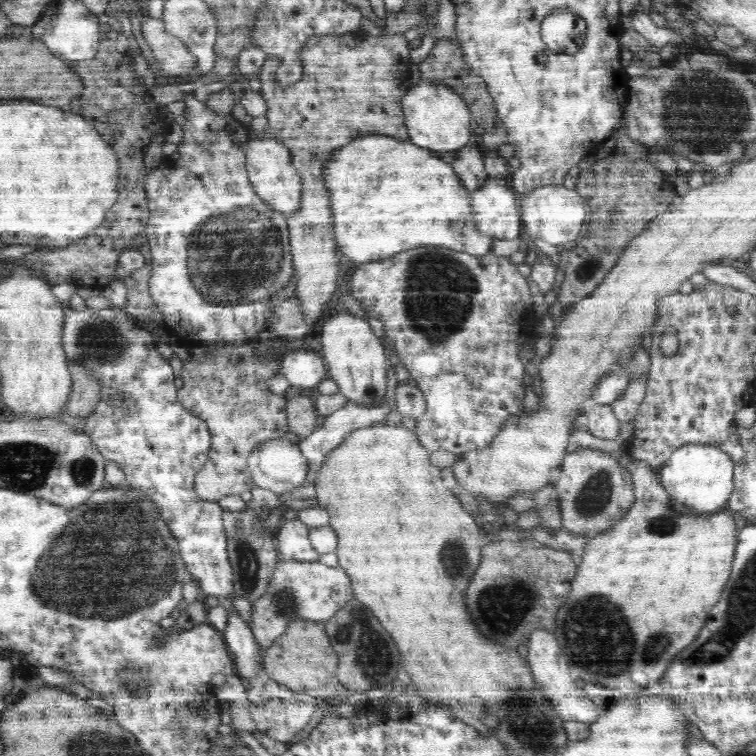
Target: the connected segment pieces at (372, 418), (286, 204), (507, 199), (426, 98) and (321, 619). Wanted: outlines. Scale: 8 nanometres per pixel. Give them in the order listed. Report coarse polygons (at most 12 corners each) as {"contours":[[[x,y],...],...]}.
{"contours":[[[392,394],[380,406],[348,401],[324,419],[300,451],[311,484],[326,456],[352,430],[382,423]],[[279,138],[247,140],[256,194],[286,216],[300,210],[301,174]],[[488,178],[471,191],[478,230],[492,239],[520,236],[519,197]],[[419,82],[401,99],[408,140],[431,152],[470,142],[471,112]],[[280,560],[252,605],[266,650],[296,619],[324,624],[353,596],[344,569]]]}

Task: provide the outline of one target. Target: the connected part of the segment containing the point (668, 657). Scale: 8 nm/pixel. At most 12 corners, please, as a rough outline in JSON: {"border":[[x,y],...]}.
{"border":[[634,502],[591,538],[554,634],[575,679],[632,697],[704,630],[739,529]]}

